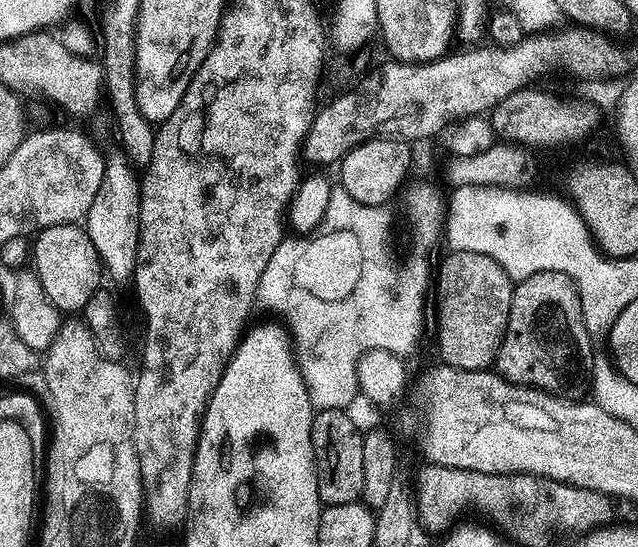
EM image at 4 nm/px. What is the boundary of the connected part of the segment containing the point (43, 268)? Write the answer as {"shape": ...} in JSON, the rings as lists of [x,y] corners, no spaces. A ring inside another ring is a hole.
{"shape":[[[78,223],[53,225],[41,230],[32,241],[32,268],[38,274],[46,298],[53,303],[55,309],[66,315],[82,311],[89,297],[100,289],[103,284],[101,281],[104,280],[103,265],[96,247],[85,228]]]}

